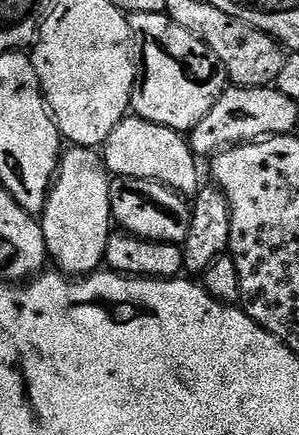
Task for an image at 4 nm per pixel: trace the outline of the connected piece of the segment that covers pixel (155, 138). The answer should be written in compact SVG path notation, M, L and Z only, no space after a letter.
M138 117L122 119L117 129L109 133L101 154L112 176L120 179L152 179L164 183L184 197L193 197L199 192L200 160L192 151L190 142L180 132L165 125L150 123Z

